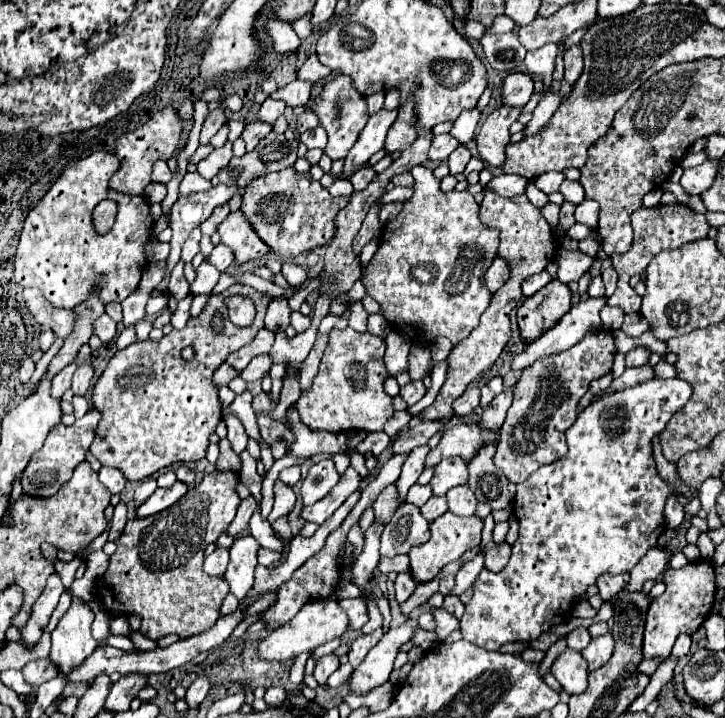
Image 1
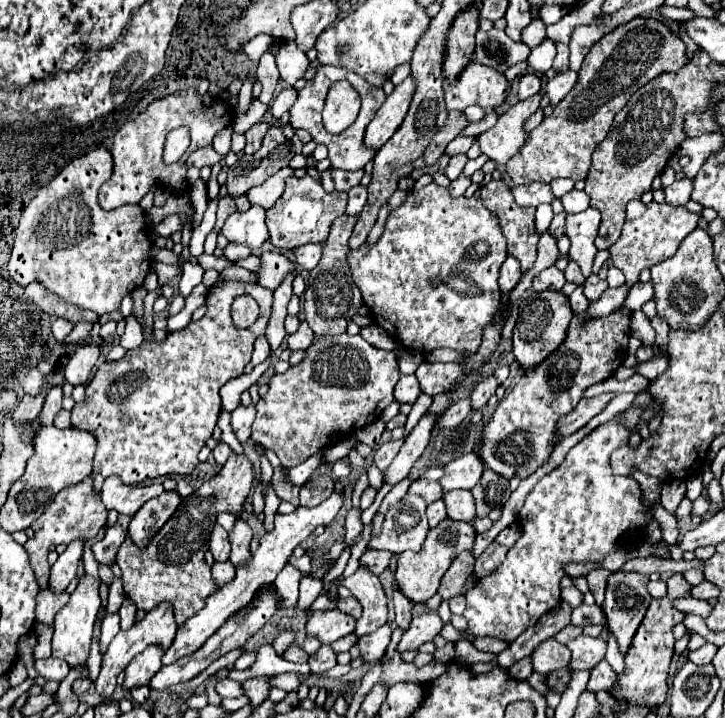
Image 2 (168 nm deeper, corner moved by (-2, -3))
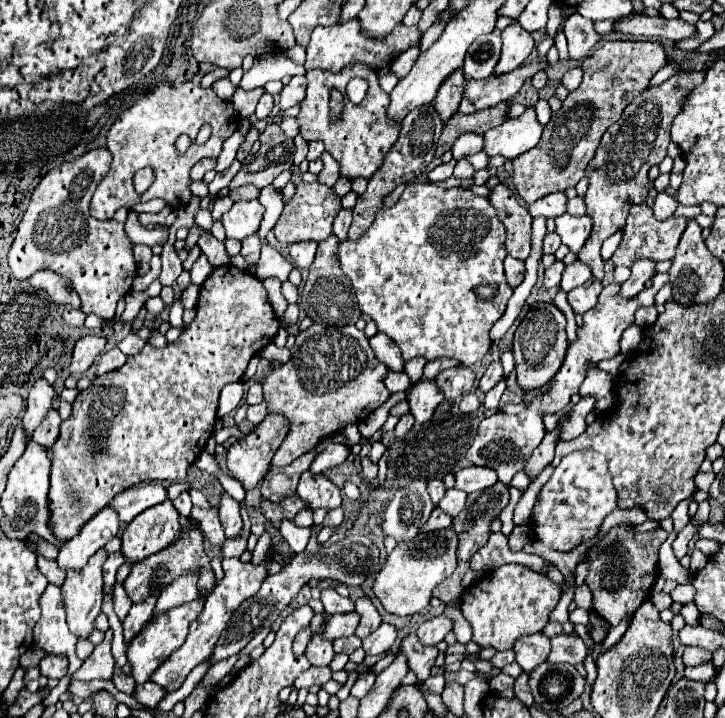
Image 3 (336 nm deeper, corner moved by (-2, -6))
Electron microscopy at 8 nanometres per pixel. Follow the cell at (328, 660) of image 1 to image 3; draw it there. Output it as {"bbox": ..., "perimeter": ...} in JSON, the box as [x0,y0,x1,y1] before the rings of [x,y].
{"bbox":[305,632,335,666],"perimeter":[[[319,632],[319,634],[315,634],[311,638],[311,642],[309,642],[307,650],[305,650],[305,656],[309,658],[309,662],[313,666],[329,666],[333,656],[335,656],[335,650],[333,650],[333,644],[323,640],[321,632]]]}

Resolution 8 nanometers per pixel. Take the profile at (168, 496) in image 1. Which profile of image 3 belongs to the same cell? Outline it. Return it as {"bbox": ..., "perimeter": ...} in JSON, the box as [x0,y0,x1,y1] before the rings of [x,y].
{"bbox":[123,500,181,562],"perimeter":[[[165,500],[153,508],[147,508],[123,530],[123,546],[127,562],[143,560],[163,548],[167,548],[181,534],[181,516],[173,508],[171,500]]]}

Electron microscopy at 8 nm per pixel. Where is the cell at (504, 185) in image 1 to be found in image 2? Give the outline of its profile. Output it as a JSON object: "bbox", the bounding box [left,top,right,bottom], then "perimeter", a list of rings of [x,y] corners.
{"bbox":[511,183,555,207],"perimeter":[[[535,183],[535,185],[517,185],[511,189],[515,195],[517,205],[521,207],[537,207],[541,203],[551,203],[555,199],[555,195],[551,193],[551,187],[545,183]]]}

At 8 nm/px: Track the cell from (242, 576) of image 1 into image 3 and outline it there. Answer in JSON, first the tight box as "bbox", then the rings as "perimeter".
{"bbox":[219,494,243,538],"perimeter":[[[223,494],[221,506],[219,506],[219,520],[223,524],[227,538],[237,538],[243,530],[243,520],[239,514],[239,502],[235,502],[229,494]]]}

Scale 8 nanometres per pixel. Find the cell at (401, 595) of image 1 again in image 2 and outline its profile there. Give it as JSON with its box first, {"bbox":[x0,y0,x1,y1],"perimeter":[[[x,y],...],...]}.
{"bbox":[395,589,413,631],"perimeter":[[[395,589],[395,613],[397,613],[395,623],[397,623],[397,627],[399,627],[401,631],[409,629],[409,621],[411,621],[411,607],[413,607],[413,603],[411,603],[405,595],[401,595],[401,593],[399,593],[399,589]]]}

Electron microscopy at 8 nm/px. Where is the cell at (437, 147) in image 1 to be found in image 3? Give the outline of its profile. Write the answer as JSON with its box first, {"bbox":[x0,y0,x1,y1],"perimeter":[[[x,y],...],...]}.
{"bbox":[453,134,483,160],"perimeter":[[[463,134],[459,136],[459,140],[453,144],[453,158],[455,160],[461,160],[461,158],[467,158],[471,154],[477,154],[483,150],[483,136],[479,134]]]}

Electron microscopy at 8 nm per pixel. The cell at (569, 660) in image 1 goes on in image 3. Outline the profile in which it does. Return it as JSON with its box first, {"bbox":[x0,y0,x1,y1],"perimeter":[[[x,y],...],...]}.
{"bbox":[513,632,551,674],"perimeter":[[[537,632],[533,636],[523,636],[521,640],[517,640],[513,650],[517,654],[517,664],[529,674],[537,666],[547,662],[547,656],[551,652],[551,640],[545,634]]]}

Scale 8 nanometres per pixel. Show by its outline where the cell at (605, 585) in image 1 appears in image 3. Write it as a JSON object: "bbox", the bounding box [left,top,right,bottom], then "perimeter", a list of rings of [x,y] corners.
{"bbox":[575,584,595,614],"perimeter":[[[587,584],[577,586],[575,602],[577,602],[579,608],[585,608],[585,610],[589,610],[589,614],[595,614],[595,612],[593,612],[593,594],[591,594],[591,590],[589,590]]]}

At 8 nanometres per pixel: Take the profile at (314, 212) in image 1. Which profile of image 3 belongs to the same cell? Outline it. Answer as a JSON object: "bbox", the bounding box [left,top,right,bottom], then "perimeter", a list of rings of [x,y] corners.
{"bbox":[273,182,341,244],"perimeter":[[[301,182],[297,184],[293,198],[285,204],[285,210],[273,228],[273,234],[281,244],[293,244],[293,242],[305,242],[305,240],[323,242],[325,238],[329,238],[333,230],[333,220],[339,208],[341,208],[341,196],[337,196],[333,188],[323,186],[319,182],[313,182],[313,184]]]}

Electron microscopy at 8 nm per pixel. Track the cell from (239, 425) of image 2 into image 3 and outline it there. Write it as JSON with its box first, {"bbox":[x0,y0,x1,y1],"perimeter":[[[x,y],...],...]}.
{"bbox":[245,402,267,426],"perimeter":[[[261,402],[261,404],[257,404],[257,406],[249,406],[245,418],[247,418],[253,426],[257,426],[257,424],[263,422],[265,416],[267,416],[267,408],[265,408],[265,402]]]}

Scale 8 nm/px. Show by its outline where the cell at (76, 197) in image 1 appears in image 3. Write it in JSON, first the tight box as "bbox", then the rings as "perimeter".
{"bbox":[9,148,137,320],"perimeter":[[[95,148],[81,158],[47,172],[31,194],[31,202],[9,250],[13,278],[27,280],[39,270],[53,270],[71,282],[71,288],[75,288],[83,302],[85,314],[97,314],[105,320],[115,318],[117,302],[131,292],[133,278],[137,276],[133,242],[123,230],[129,210],[117,210],[111,220],[95,220],[89,214],[89,200],[109,166],[109,150]]]}

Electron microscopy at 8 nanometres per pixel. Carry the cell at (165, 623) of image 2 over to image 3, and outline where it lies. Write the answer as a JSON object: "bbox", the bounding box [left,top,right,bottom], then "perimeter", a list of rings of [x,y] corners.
{"bbox":[151,576,197,618],"perimeter":[[[181,576],[181,580],[173,580],[173,584],[169,584],[169,588],[161,592],[151,618],[157,618],[159,614],[165,614],[181,604],[187,604],[195,596],[197,596],[197,576]]]}

